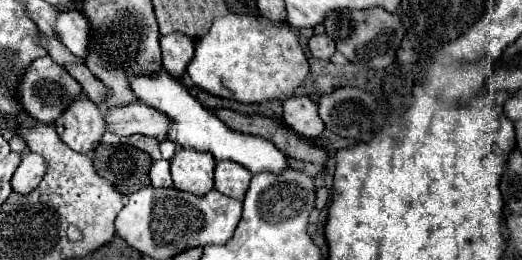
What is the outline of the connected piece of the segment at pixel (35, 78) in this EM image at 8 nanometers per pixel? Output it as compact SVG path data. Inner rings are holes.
M49 55L47 57L39 57L31 63L31 67L27 69L27 75L21 81L19 87L19 103L23 105L23 109L37 121L43 123L51 123L51 113L57 113L57 117L71 105L71 101L79 99L83 95L83 89L79 89L79 83L67 73L65 67L57 65Z

